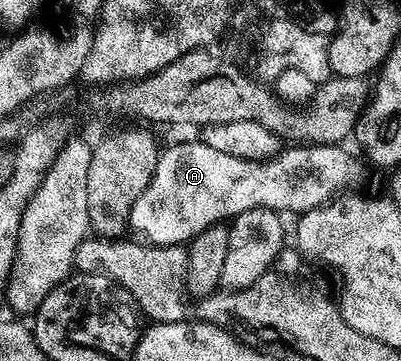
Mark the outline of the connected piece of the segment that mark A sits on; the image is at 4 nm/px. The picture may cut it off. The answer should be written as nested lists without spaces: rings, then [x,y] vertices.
[[[201,141],[163,146],[146,188],[140,197],[136,197],[136,205],[132,205],[129,226],[133,230],[135,227],[143,235],[139,236],[151,244],[182,245],[206,227],[233,220],[235,215],[248,209],[263,207],[279,213],[301,213],[324,207],[350,189],[345,187],[352,186],[362,175],[361,165],[344,148],[342,145],[290,145],[270,159],[248,161],[240,157],[228,157],[228,153],[219,153],[217,149],[212,149],[212,145]]]

